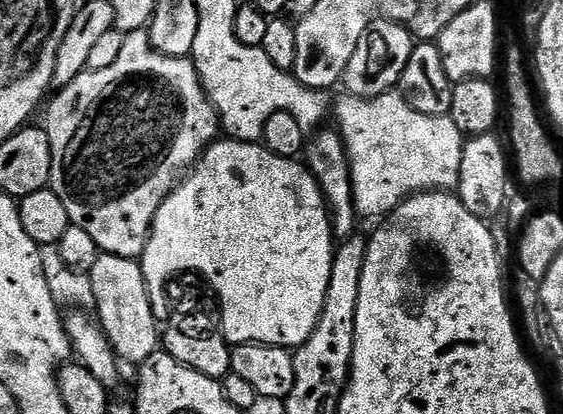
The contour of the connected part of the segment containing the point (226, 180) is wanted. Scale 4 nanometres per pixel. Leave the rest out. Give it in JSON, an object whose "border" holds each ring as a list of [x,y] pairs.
{"border":[[[221,138],[210,144],[201,153],[201,159],[174,188],[173,193],[163,202],[163,206],[159,206],[153,219],[153,229],[149,231],[149,241],[145,247],[145,253],[139,257],[139,263],[145,275],[147,290],[151,294],[155,294],[160,289],[163,273],[171,271],[176,266],[200,266],[201,272],[209,272],[211,277],[215,278],[217,292],[221,292],[219,298],[221,332],[230,345],[279,344],[290,350],[296,350],[303,342],[307,342],[307,338],[311,338],[311,334],[319,322],[319,314],[323,310],[323,302],[327,298],[327,286],[331,282],[334,251],[333,224],[329,220],[329,208],[325,204],[325,195],[321,193],[319,182],[310,174],[302,161],[291,156],[275,154],[271,149],[257,142]]]}

